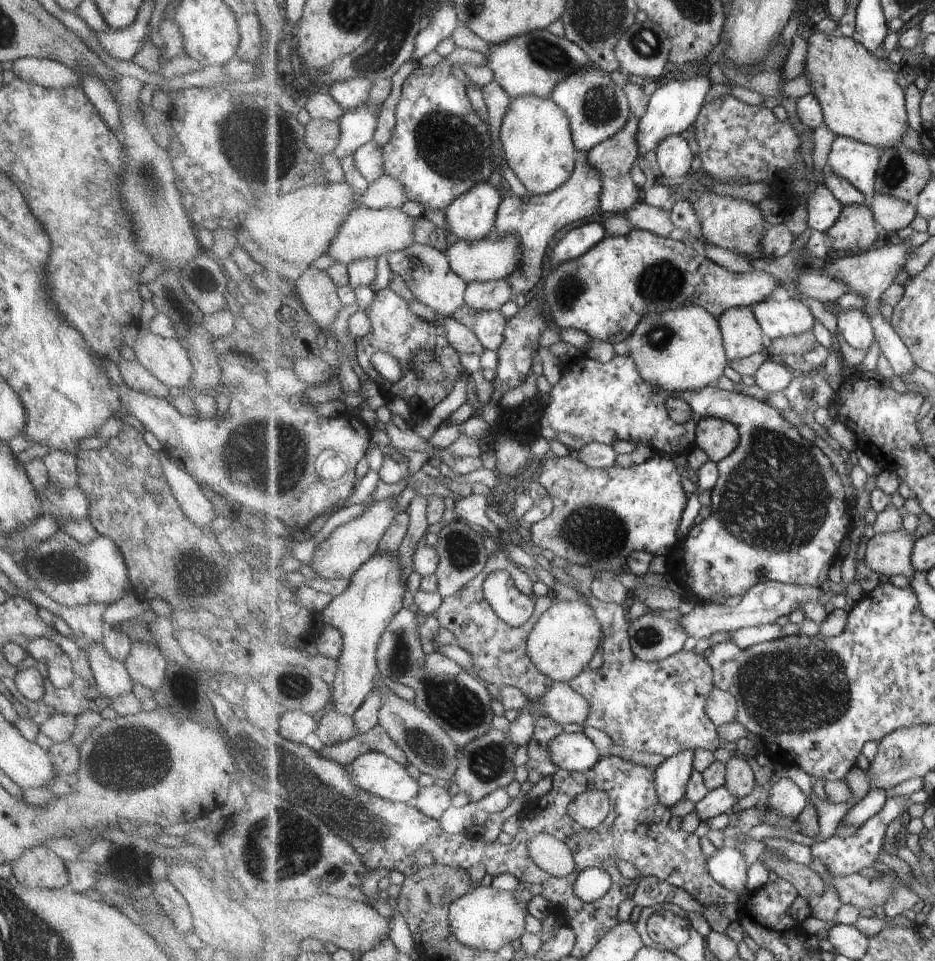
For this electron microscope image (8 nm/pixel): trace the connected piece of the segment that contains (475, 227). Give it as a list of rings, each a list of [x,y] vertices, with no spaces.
[[[477,184],[475,188],[465,190],[445,212],[443,228],[458,240],[485,240],[495,231],[497,214],[504,198],[499,190],[489,184]]]

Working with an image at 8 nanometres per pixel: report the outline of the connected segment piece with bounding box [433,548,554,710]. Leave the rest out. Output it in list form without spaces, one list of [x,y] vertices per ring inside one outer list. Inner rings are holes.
[[[498,548],[494,556],[489,556],[485,570],[479,576],[475,576],[455,596],[445,597],[441,608],[433,616],[440,622],[441,628],[453,634],[453,644],[471,654],[477,676],[485,684],[493,689],[501,686],[516,687],[525,692],[531,701],[533,700],[532,709],[535,710],[535,704],[549,692],[549,688],[553,686],[554,681],[549,676],[541,673],[540,669],[532,662],[532,658],[528,654],[528,638],[539,618],[553,606],[554,602],[547,595],[540,596],[535,604],[535,613],[529,622],[521,627],[512,627],[507,624],[497,616],[484,594],[485,580],[493,572],[501,570],[511,574],[521,592],[525,592],[529,596],[533,594],[535,577],[527,564],[517,564],[509,557],[509,554],[504,554],[501,548]]]

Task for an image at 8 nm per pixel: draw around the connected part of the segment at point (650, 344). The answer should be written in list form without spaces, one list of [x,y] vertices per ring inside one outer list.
[[[699,306],[645,316],[631,336],[628,355],[635,360],[645,382],[661,386],[671,394],[714,385],[730,365],[719,319]]]

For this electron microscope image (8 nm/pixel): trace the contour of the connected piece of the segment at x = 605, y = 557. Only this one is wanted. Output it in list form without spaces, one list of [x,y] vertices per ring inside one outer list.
[[[571,452],[562,457],[549,453],[541,466],[538,480],[551,496],[554,509],[544,520],[531,525],[531,542],[551,551],[567,564],[589,567],[598,572],[621,570],[631,552],[666,556],[680,543],[677,530],[689,495],[683,488],[683,476],[679,474],[679,468],[671,456],[656,453],[651,460],[642,464],[595,469],[581,462],[576,453]]]

